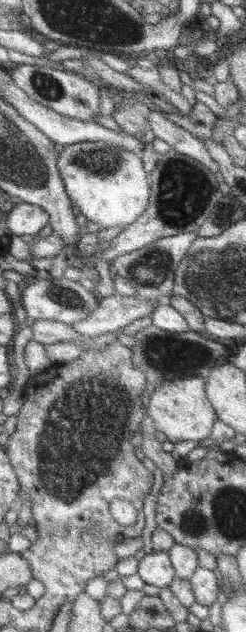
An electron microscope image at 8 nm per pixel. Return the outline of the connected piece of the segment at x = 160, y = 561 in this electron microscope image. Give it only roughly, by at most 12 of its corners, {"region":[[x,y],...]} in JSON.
{"region":[[146,554],[138,573],[148,584],[170,587],[178,576],[171,554]]}

